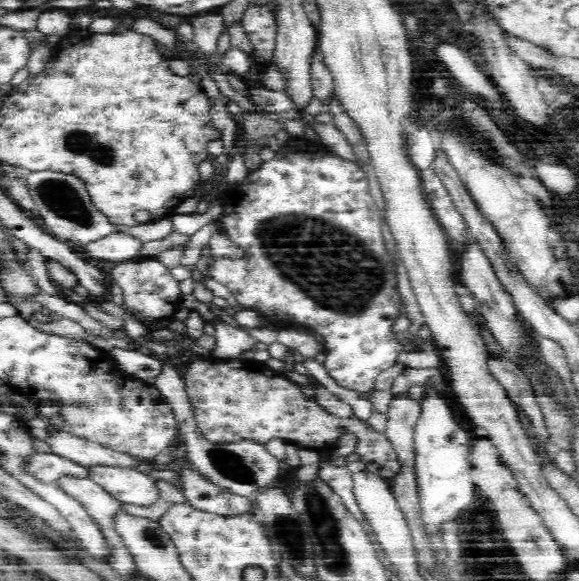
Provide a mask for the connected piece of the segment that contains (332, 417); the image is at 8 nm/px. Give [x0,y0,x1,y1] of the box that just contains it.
[184,358,402,480]

